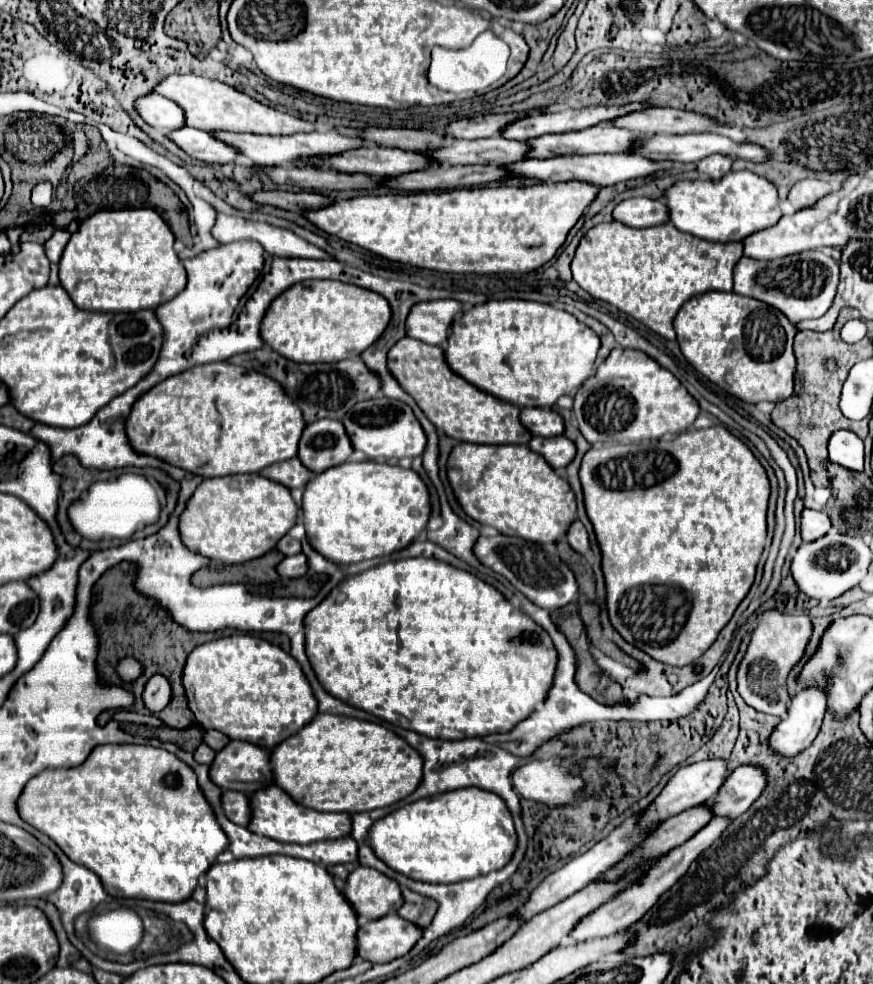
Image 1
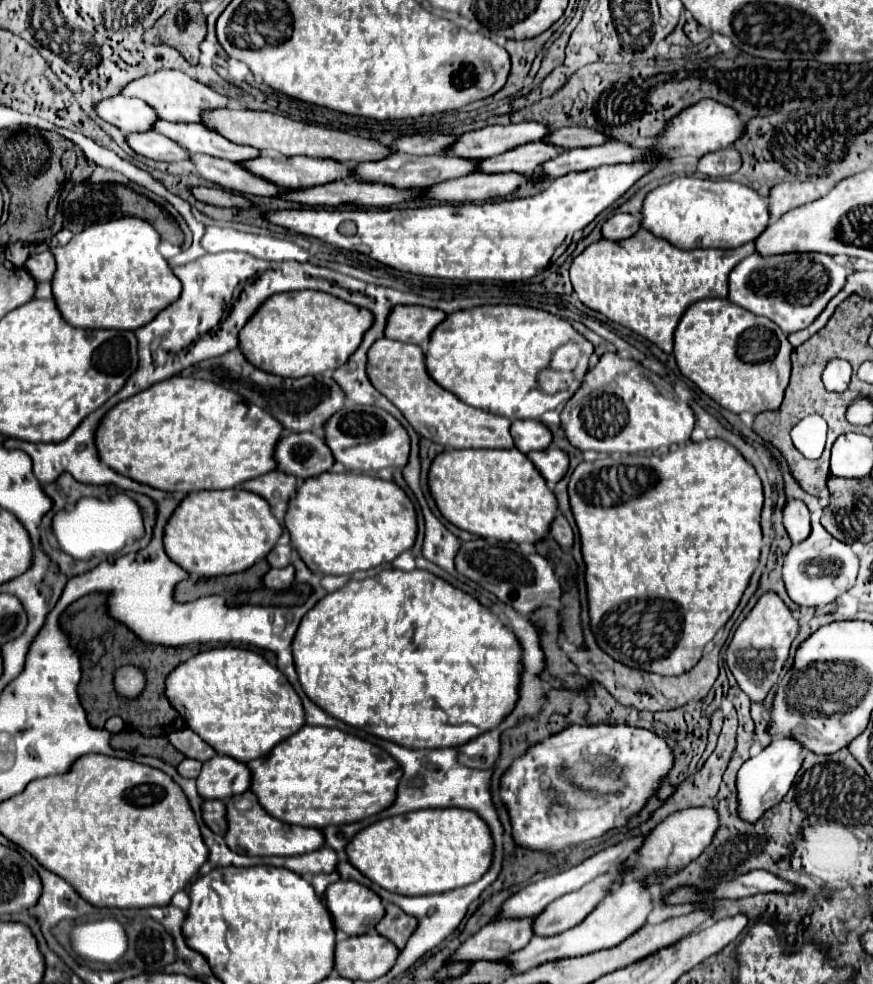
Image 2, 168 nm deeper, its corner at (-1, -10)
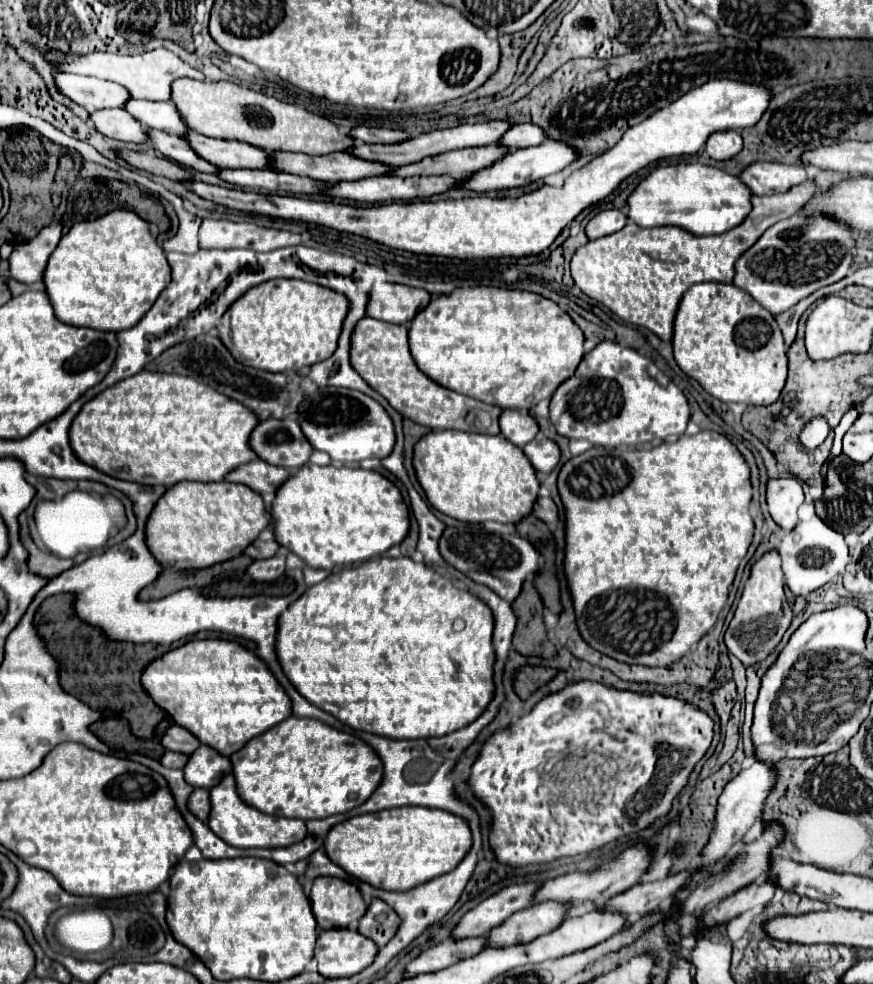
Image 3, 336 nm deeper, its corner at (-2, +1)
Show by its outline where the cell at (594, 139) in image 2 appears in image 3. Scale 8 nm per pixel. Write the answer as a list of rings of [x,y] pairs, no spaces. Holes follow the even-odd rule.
[[[516,124],[512,126],[512,130],[504,132],[504,138],[500,142],[504,142],[508,150],[518,150],[526,146],[538,146],[544,140],[546,140],[546,134],[536,124]]]

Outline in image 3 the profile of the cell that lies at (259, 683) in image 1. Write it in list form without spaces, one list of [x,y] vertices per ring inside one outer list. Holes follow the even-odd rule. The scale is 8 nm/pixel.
[[[204,639],[186,642],[152,660],[140,676],[144,692],[164,708],[178,726],[198,736],[222,756],[234,754],[250,738],[292,714],[290,698],[264,662],[238,642]]]

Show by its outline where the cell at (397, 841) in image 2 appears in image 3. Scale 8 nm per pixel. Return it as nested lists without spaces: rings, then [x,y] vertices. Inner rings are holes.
[[[390,808],[374,814],[348,818],[330,828],[324,838],[324,852],[348,874],[374,888],[412,890],[428,878],[454,870],[472,846],[468,822],[444,810]]]

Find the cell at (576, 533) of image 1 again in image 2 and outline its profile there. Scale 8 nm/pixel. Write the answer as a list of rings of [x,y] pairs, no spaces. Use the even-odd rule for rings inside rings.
[[[559,513],[551,525],[551,535],[555,537],[555,541],[563,547],[563,549],[571,549],[575,543],[575,535],[573,529],[569,525],[569,521]]]

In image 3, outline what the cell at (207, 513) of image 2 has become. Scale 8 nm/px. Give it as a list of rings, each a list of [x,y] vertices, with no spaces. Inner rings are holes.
[[[226,480],[218,484],[174,484],[160,496],[160,502],[156,502],[156,508],[152,510],[154,512],[146,522],[148,550],[158,564],[179,571],[208,568],[242,554],[270,524],[260,494],[244,484],[230,484]]]

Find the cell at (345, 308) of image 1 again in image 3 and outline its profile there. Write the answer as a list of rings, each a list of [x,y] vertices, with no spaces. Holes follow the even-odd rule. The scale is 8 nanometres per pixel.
[[[268,280],[250,288],[226,310],[218,322],[218,338],[244,366],[266,372],[298,372],[334,354],[346,314],[346,296],[330,288],[304,280]]]

